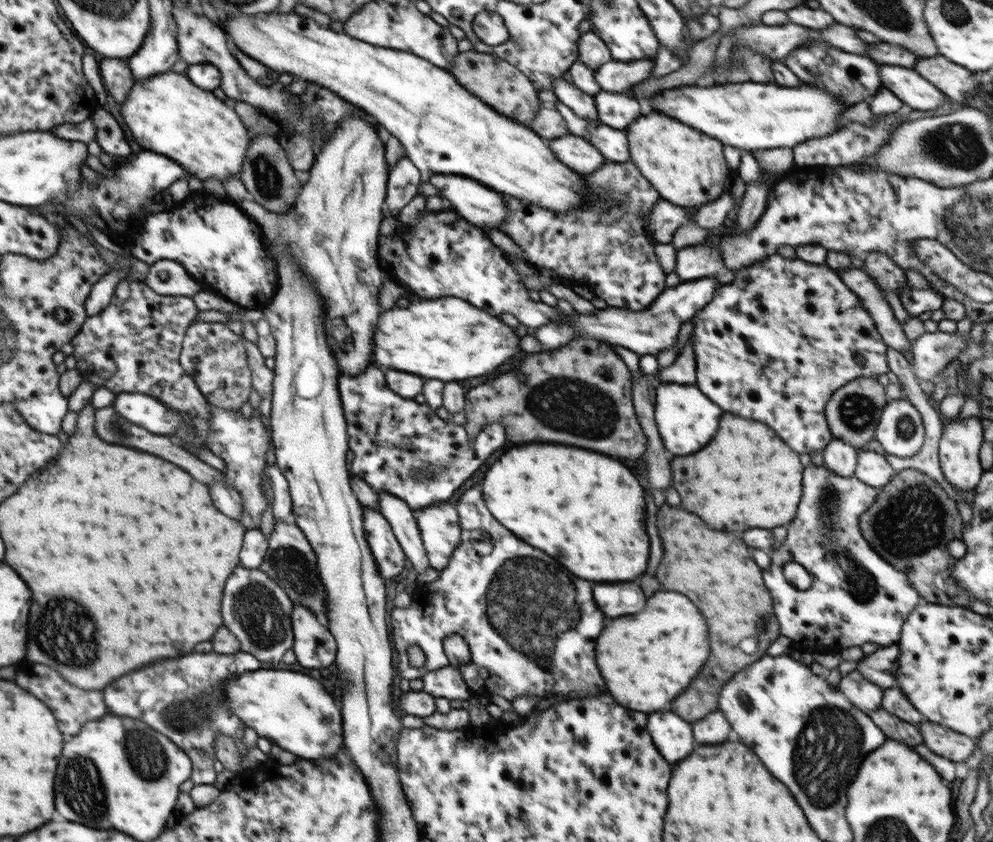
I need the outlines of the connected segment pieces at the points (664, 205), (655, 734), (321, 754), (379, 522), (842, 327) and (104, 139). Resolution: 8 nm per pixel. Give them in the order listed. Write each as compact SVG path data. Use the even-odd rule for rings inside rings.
M658 200L650 212L650 230L652 230L652 236L662 242L662 244L668 244L672 242L672 236L674 236L674 230L680 228L682 224L688 222L688 214L684 208L676 206L676 204L670 204L666 200Z
M654 712L648 716L648 734L666 762L678 762L694 750L692 728L674 712Z
M258 670L256 674L252 673L244 673L244 676L236 676L236 678L232 678L234 682L232 682L232 686L226 686L226 690L224 690L224 696L228 696L228 698L232 698L232 700L228 701L228 705L230 705L230 709L240 717L240 720L244 722L245 727L250 727L258 733L258 736L267 738L270 740L276 749L283 748L285 751L296 754L296 758L302 758L308 761L320 761L324 759L332 759L335 758L335 755L341 750L341 747L344 746L343 739L343 716L340 712L340 708L336 706L336 702L334 702L334 698L331 693L328 692L328 688L324 686L324 684L320 684L316 678L312 678L312 676L306 676L306 674L298 674L298 672L284 672L284 670Z
M364 507L363 511L362 524L380 575L384 577L384 580L398 577L406 571L404 566L406 566L407 556L400 543L397 542L390 523L379 510Z
M777 252L768 257L764 257L760 262L754 262L749 266L742 267L735 272L734 278L729 284L720 283L713 298L701 308L692 319L694 330L690 334L692 348L694 348L694 358L696 358L697 381L695 385L710 398L714 404L718 404L722 410L738 414L742 418L750 418L763 422L766 426L772 427L776 434L794 450L800 454L812 454L812 452L823 452L828 446L828 442L834 438L826 420L826 406L832 397L832 393L846 383L858 377L878 378L880 374L887 374L888 368L887 354L888 346L880 337L876 329L874 318L868 314L868 310L862 306L856 294L846 286L839 274L826 264L809 264L802 259L784 258Z
M96 108L94 116L92 116L94 126L96 126L96 142L107 154L124 158L124 156L130 156L130 144L124 136L124 130L122 126L116 122L116 118L108 112L108 110L102 110Z

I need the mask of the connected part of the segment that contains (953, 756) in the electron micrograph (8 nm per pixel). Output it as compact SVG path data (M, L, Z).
M925 719L918 726L921 730L922 738L924 738L924 744L934 754L944 756L944 758L948 758L954 763L965 762L975 749L976 740L956 732L950 727Z

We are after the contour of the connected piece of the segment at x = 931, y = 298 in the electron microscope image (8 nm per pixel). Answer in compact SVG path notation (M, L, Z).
M910 284L904 285L899 298L904 310L914 317L928 310L933 312L940 309L945 300L943 295L930 284L924 290L918 290Z

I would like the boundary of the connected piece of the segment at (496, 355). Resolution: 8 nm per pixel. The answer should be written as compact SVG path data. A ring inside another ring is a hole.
M446 297L438 300L422 300L418 304L410 304L410 308L394 308L380 314L376 326L376 364L386 368L418 374L424 378L442 380L444 382L459 382L474 376L484 376L512 360L520 350L520 336L514 328L506 326L500 318L464 302L460 298Z

